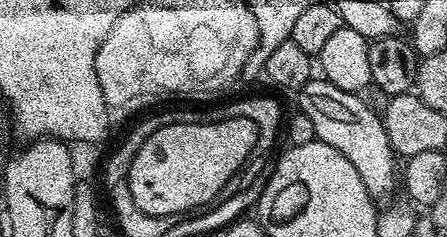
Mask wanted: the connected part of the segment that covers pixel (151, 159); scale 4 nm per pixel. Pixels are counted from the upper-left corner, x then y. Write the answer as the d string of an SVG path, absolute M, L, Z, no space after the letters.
M227 116L210 124L163 126L139 146L129 167L127 183L135 206L147 214L177 218L212 205L223 186L252 157L256 140L255 122L246 116Z

